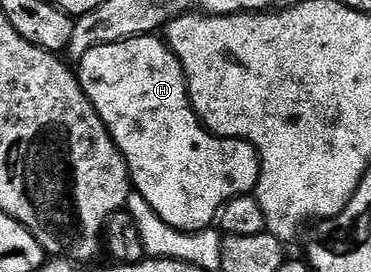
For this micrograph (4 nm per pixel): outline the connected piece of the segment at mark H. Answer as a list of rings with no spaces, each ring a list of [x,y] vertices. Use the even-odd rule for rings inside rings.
[[[144,34],[141,38],[127,38],[121,42],[111,42],[110,44],[102,44],[98,48],[90,48],[90,52],[86,52],[78,59],[78,77],[90,104],[94,104],[98,116],[102,116],[102,124],[106,124],[114,144],[122,152],[126,164],[132,172],[132,185],[135,193],[141,194],[146,200],[146,204],[150,204],[150,208],[154,208],[154,212],[158,212],[158,216],[162,216],[162,220],[166,220],[166,224],[170,224],[176,230],[189,232],[209,229],[217,221],[220,209],[227,202],[255,191],[260,179],[259,154],[249,142],[244,142],[241,138],[220,138],[205,128],[200,117],[194,112],[191,100],[188,99],[188,77],[184,75],[184,69],[178,56],[170,49],[163,37]]]

